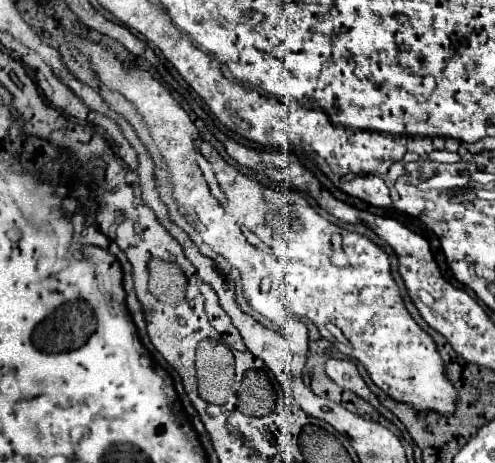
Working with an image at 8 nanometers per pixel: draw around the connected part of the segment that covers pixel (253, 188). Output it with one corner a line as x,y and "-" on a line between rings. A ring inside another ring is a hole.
68,36
68,42
88,60
92,62
92,70
100,78
104,86
110,90
122,94
126,100
134,104
146,126
150,128
152,140
156,142
166,170
170,174
172,184
172,198
178,204
178,210
184,214
184,218
196,226
200,232
204,244
208,244
214,252
222,254
234,268
242,274
242,286
244,296
248,304
256,310
256,316
252,316
257,322
268,329
279,332
286,337
284,332
291,332
293,320
304,323
308,328
318,328
320,336
330,342
330,356
350,360
356,366
361,364
368,370
372,382
384,390
390,398
408,404
418,414
436,412
440,416
452,416
456,412
456,398
458,390
452,386
452,382
446,376
444,360
438,354
438,348
434,340
414,322
410,312
404,306
404,300
400,296
400,290
390,274
390,260
388,254
370,242
366,236
348,232
344,228
338,228
330,220
322,218
318,212
314,212
304,198
296,198
290,194
300,192
276,192
260,182
256,182
249,176
230,166
216,148
206,142
190,116
179,103
172,98
172,94
150,76
150,72
140,70
138,66
120,62
108,48
102,44
84,40
80,36
-
206,172
214,176
212,184
218,184
218,190
210,192
210,182
206,178
-
338,232
344,238
344,254
348,260
348,266
338,266
332,262
332,234

